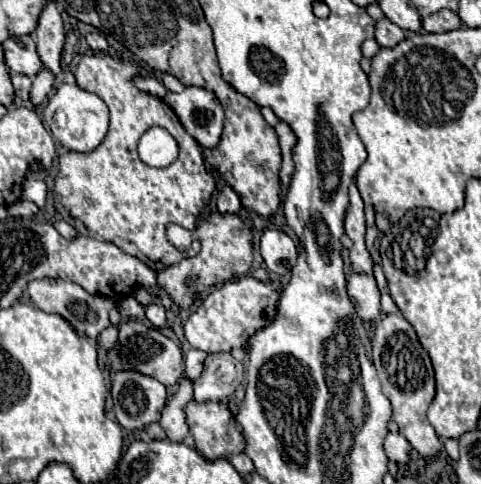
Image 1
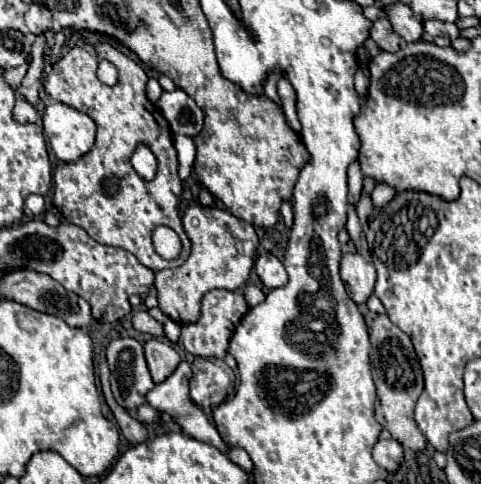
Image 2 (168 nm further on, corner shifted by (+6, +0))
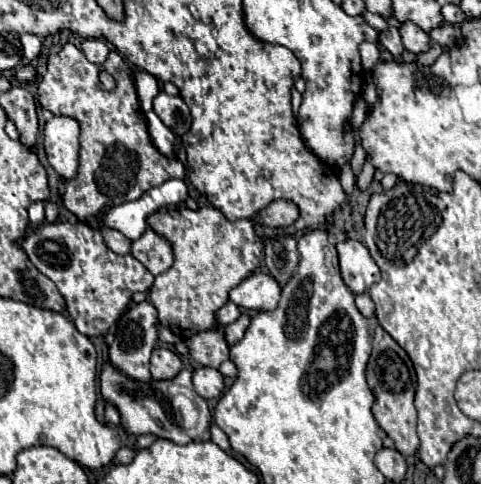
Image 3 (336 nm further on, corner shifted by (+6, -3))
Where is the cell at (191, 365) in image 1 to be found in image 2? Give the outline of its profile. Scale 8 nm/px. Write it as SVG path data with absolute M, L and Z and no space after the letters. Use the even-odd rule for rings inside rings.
M182 361L182 363L176 367L176 371L174 371L166 381L158 383L150 393L146 393L146 403L148 403L150 407L154 407L158 413L168 413L168 415L182 427L182 431L188 433L190 437L196 437L198 441L204 441L204 443L208 443L208 445L214 445L216 449L220 449L222 453L226 453L226 451L228 451L228 445L226 445L226 443L222 441L222 437L218 435L216 427L208 421L208 417L200 411L200 407L190 401L190 393L188 393L190 375L192 375L192 373L190 373L190 365L188 365L186 361Z

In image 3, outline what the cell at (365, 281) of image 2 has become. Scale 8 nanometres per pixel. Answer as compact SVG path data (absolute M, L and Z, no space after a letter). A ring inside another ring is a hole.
M346 240L336 244L336 250L344 284L352 294L366 294L366 290L380 280L380 268L372 260L368 248L358 240Z

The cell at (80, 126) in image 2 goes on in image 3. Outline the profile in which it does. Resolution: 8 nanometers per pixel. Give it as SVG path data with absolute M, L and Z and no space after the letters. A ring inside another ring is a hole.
M52 116L44 126L44 150L50 166L66 180L72 180L78 170L78 150L80 150L80 124L68 116Z

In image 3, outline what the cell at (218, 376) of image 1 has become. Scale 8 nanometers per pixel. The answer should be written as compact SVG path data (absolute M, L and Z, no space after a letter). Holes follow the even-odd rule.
M202 366L202 368L194 370L192 384L194 384L194 390L198 396L202 396L206 400L220 398L222 390L224 390L224 376L216 368Z

